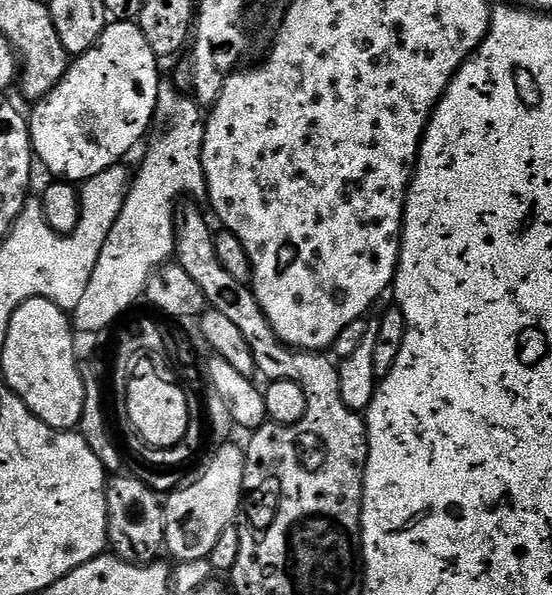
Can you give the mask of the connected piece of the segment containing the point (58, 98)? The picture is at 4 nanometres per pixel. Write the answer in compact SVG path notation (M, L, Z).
M113 20L106 25L97 45L86 54L76 55L70 61L69 71L59 80L55 89L46 98L40 99L28 115L29 135L33 141L33 152L38 163L41 162L57 180L70 184L83 184L89 178L99 176L107 168L118 165L137 146L141 137L150 133L153 113L157 107L159 84L163 74L157 71L159 59L147 44L140 25L133 20Z

